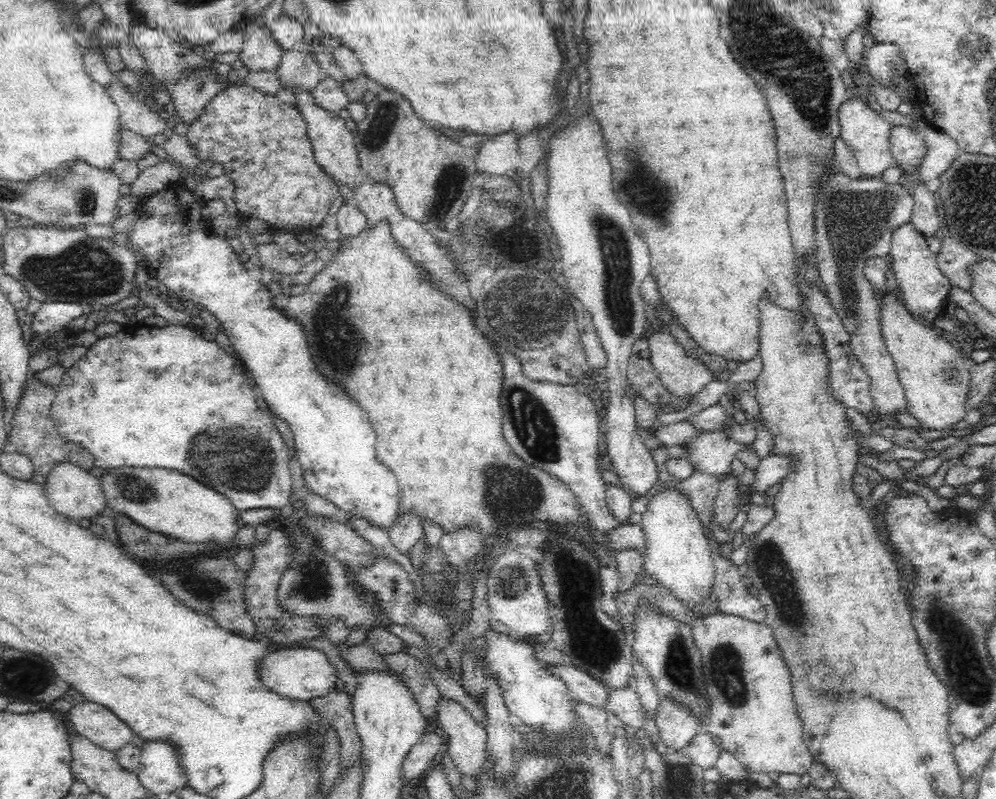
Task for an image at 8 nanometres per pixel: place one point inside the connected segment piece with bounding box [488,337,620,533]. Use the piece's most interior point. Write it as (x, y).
(551, 426)

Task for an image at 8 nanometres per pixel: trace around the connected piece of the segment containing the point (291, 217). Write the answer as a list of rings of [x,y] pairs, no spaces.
[[[229,85],[228,88],[221,90],[220,93],[216,94],[202,111],[201,116],[193,122],[190,122],[188,133],[185,138],[188,140],[188,145],[195,150],[196,157],[199,163],[207,160],[212,160],[212,163],[222,165],[224,168],[224,177],[234,185],[235,189],[235,202],[238,207],[237,214],[244,220],[257,218],[263,220],[268,224],[273,224],[277,231],[288,232],[297,235],[300,230],[303,229],[315,229],[322,221],[326,219],[326,215],[330,210],[330,206],[341,196],[339,192],[339,184],[334,181],[330,175],[314,161],[313,149],[308,139],[307,125],[304,117],[298,108],[292,107],[291,105],[284,104],[282,100],[278,99],[276,95],[270,96],[270,94],[262,94],[258,90],[248,85]]]

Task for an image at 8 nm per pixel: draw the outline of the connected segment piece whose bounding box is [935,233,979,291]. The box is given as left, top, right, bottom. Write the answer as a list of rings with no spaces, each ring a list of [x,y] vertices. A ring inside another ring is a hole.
[[[945,233],[939,238],[940,248],[936,252],[939,270],[946,276],[951,286],[970,291],[969,267],[979,258],[963,244],[956,242]]]

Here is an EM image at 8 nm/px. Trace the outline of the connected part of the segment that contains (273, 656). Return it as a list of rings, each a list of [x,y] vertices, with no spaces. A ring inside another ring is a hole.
[[[283,648],[270,652],[259,663],[259,681],[270,691],[297,701],[312,701],[336,690],[338,673],[322,651],[311,648]]]

